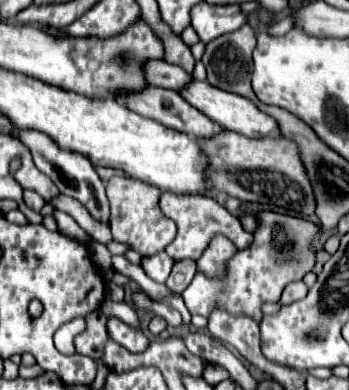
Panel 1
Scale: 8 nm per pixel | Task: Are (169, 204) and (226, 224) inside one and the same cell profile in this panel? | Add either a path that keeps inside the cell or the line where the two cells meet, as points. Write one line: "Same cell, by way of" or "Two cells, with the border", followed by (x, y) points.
Same cell, by way of (194, 203)

